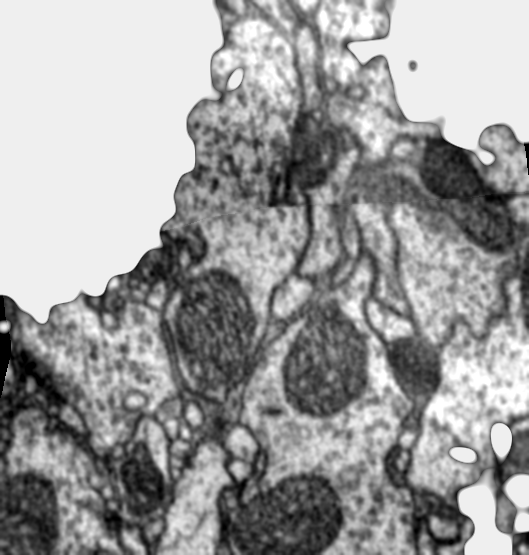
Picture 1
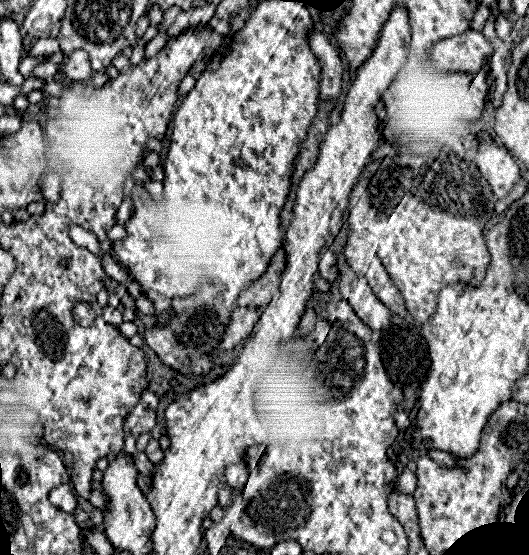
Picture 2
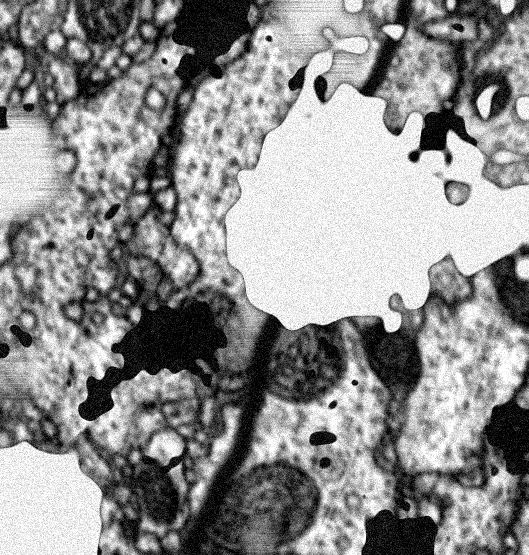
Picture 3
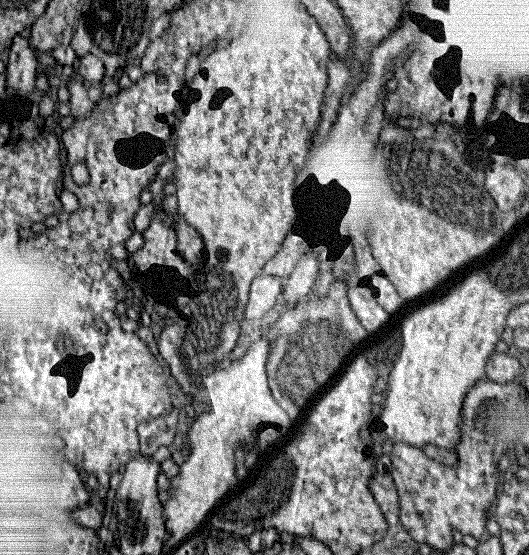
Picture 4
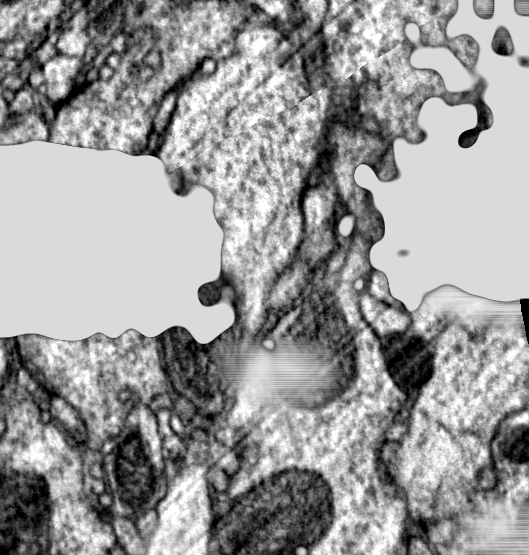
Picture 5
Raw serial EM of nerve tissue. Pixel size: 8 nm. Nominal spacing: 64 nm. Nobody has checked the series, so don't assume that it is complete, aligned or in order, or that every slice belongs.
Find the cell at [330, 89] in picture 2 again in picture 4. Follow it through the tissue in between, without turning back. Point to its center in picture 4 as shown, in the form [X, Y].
[329, 16]

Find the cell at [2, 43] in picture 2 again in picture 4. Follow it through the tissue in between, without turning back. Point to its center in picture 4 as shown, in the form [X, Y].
[21, 67]

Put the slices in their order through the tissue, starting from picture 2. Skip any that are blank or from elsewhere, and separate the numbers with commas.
2, 4, 3, 1, 5

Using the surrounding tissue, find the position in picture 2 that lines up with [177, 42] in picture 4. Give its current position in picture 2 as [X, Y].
[165, 68]

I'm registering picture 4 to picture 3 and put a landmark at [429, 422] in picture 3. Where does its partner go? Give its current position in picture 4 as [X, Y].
[409, 399]

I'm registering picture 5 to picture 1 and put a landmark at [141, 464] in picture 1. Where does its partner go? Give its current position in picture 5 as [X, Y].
[134, 458]

